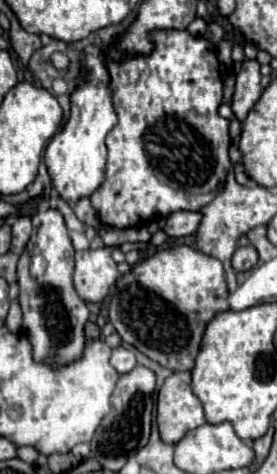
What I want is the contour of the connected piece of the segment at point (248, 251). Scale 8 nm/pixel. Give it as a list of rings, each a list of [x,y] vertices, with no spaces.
[[[253,246],[235,250],[235,254],[233,254],[235,272],[247,272],[247,270],[255,268],[255,264],[257,264],[257,250],[253,250]]]

